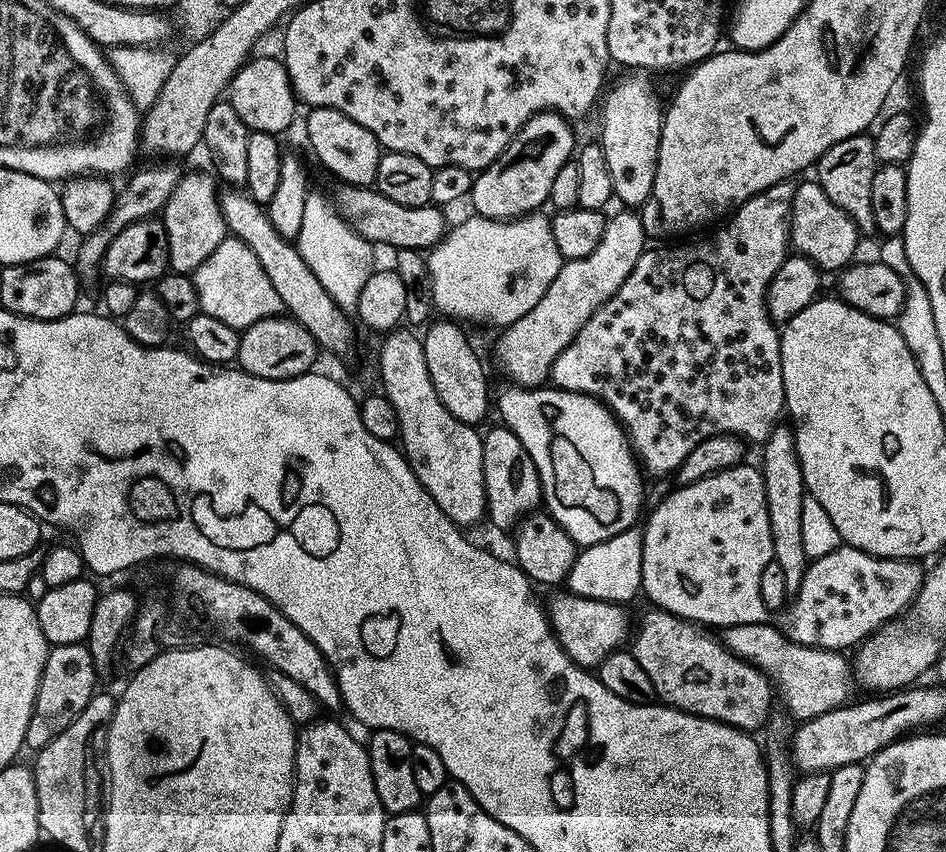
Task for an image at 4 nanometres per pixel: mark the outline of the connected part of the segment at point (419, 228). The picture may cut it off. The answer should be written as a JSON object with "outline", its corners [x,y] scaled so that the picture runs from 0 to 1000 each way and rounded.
{"outline":[[[360,215],[359,222],[353,229],[356,249],[364,255],[383,281],[394,289],[407,286],[413,293],[425,291],[442,291],[456,293],[469,281],[469,254],[464,243],[451,239],[450,242],[425,242],[408,232],[408,228],[397,224],[393,218],[377,218]]]}

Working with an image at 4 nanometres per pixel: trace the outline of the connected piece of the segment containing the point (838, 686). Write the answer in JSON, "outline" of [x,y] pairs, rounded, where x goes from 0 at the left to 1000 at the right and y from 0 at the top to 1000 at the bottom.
{"outline":[[[815,730],[774,732],[764,738],[763,754],[777,770],[796,779],[812,795],[823,820],[825,817],[829,820],[828,830],[832,839],[842,846],[865,843],[874,835],[895,827],[902,820],[903,784],[897,771],[895,775],[892,771],[895,769],[887,764],[844,756],[828,741],[825,743]]]}

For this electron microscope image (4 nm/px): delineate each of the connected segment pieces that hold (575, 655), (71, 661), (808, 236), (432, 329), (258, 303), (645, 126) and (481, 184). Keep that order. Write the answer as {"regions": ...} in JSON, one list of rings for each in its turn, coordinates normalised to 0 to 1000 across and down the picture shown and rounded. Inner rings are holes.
{"regions":[[[[606,697],[597,698],[588,700],[580,709],[577,709],[577,722],[582,731],[584,742],[590,749],[590,754],[596,759],[597,768],[609,781],[623,786],[629,785],[646,765],[661,759],[662,752],[666,746],[666,737],[664,742],[664,714],[659,708],[632,705],[628,702],[613,701]]],[[[92,755],[60,756],[52,759],[49,782],[44,786],[44,796],[40,800],[40,815],[36,824],[36,833],[32,838],[32,852],[27,852],[25,878],[41,880],[48,878],[87,833],[91,833],[91,824],[103,811],[104,790]]],[[[862,210],[845,212],[837,238],[837,266],[835,269],[835,286],[845,299],[858,306],[864,315],[872,320],[887,320],[902,309],[901,299],[905,296],[905,285],[911,281],[911,273],[904,261],[877,237],[873,223],[863,215]]],[[[465,373],[447,386],[450,434],[455,434],[455,448],[459,448],[463,467],[467,467],[467,477],[471,477],[480,491],[503,500],[516,484],[516,441],[506,415],[499,410],[494,392],[486,385],[489,384],[477,374]]],[[[239,277],[221,303],[203,320],[212,366],[239,378],[239,383],[257,387],[268,383],[277,373],[300,366],[298,350],[294,350],[275,305],[255,281]]],[[[660,87],[660,90],[648,101],[644,102],[642,107],[637,109],[636,121],[634,127],[634,160],[632,160],[632,167],[636,171],[636,176],[641,181],[641,195],[645,195],[645,214],[647,215],[647,228],[652,236],[656,235],[656,241],[663,242],[665,245],[672,246],[680,242],[687,228],[691,223],[691,204],[693,203],[693,191],[696,190],[696,176],[698,175],[698,147],[700,144],[700,122],[693,119],[693,108],[689,104],[689,99],[685,94],[680,94],[680,88],[677,87]]],[[[566,131],[550,149],[545,161],[535,171],[535,176],[531,176],[529,184],[518,195],[502,203],[497,231],[498,248],[504,254],[513,254],[519,258],[547,258],[550,254],[557,254],[574,245],[571,243],[580,238],[581,218],[586,218],[590,200],[601,192],[610,177],[611,168],[609,169],[609,160],[605,156],[604,149],[606,150],[606,147],[591,131]]]]}

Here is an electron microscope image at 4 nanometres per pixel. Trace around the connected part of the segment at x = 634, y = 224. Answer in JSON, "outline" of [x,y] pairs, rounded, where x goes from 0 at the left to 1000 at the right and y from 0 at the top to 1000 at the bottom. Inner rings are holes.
{"outline":[[[655,248],[660,249],[651,249],[640,257],[636,284],[632,284],[628,295],[619,298],[619,303],[596,305],[590,317],[590,326],[586,326],[586,331],[581,331],[581,340],[577,340],[577,345],[573,345],[569,357],[559,367],[553,369],[545,378],[534,384],[527,391],[530,394],[524,399],[524,423],[529,426],[530,434],[541,445],[538,447],[542,452],[551,455],[572,454],[582,442],[584,431],[590,415],[594,415],[594,411],[598,411],[598,406],[603,406],[603,401],[607,401],[611,387],[615,387],[615,383],[619,383],[622,374],[642,352],[649,350],[649,345],[653,345],[658,331],[662,331],[662,326],[666,326],[666,317],[670,317],[670,312],[674,312],[674,303],[683,295],[681,263],[671,248]]]}

